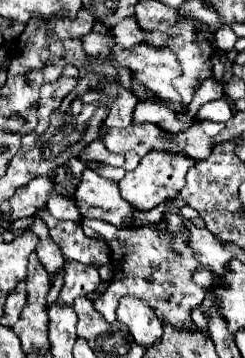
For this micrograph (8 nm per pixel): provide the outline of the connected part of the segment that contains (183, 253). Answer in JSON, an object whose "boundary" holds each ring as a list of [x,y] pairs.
{"boundary":[[[178,210],[168,212],[164,220],[168,222],[168,230],[172,232],[158,234],[156,230],[150,230],[150,228],[130,228],[130,230],[116,228],[114,230],[114,226],[108,226],[100,220],[90,222],[94,224],[94,230],[104,234],[104,240],[112,252],[114,276],[110,280],[108,290],[102,294],[102,298],[94,302],[96,310],[108,322],[116,320],[116,308],[118,308],[120,296],[132,294],[140,298],[142,302],[146,302],[148,306],[152,306],[158,318],[170,322],[178,330],[192,330],[196,326],[190,318],[190,310],[192,310],[192,304],[202,304],[204,294],[206,294],[204,288],[192,282],[192,274],[196,272],[198,262],[194,260],[192,250],[188,248],[188,240],[190,240],[188,230],[182,226],[182,218]]]}

